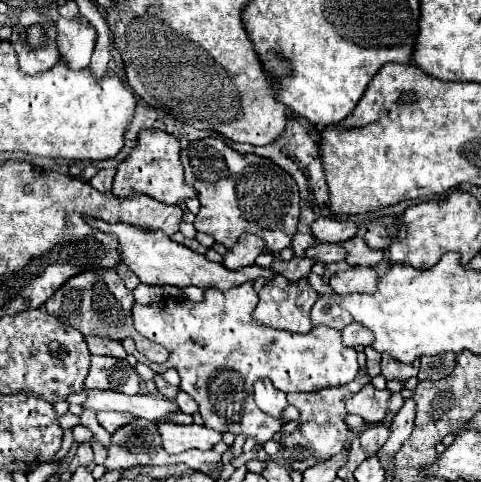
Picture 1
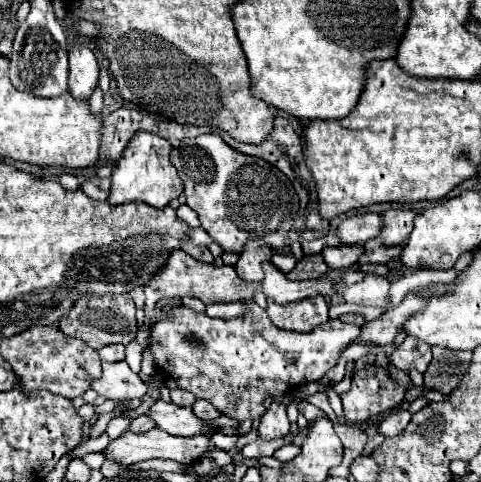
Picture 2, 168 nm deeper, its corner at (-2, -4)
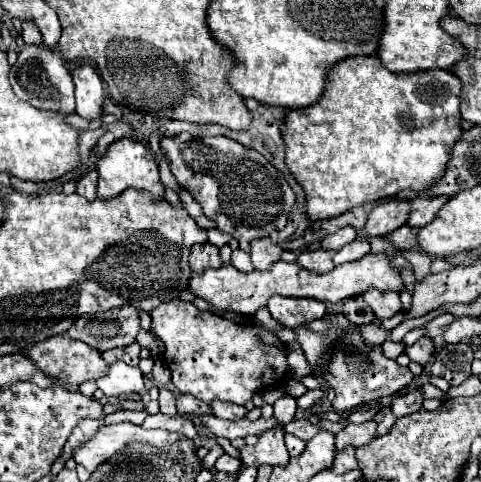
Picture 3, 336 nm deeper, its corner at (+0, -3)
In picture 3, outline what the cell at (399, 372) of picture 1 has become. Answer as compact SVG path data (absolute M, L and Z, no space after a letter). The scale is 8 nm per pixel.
M426 336L418 338L412 346L406 346L406 350L404 350L404 354L406 354L412 362L416 362L416 364L420 364L420 366L426 366L426 362L428 362L430 356L432 356L432 352L434 352L434 344L432 344L432 340L426 338Z

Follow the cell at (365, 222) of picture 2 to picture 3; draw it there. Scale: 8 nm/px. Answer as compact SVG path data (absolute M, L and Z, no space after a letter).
M386 202L378 204L370 214L362 230L368 236L386 236L396 228L404 226L408 218L408 202Z

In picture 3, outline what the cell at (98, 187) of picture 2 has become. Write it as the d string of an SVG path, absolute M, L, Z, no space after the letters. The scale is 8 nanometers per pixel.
M92 170L76 182L76 192L88 200L96 200L96 182L98 182L98 174L96 170Z

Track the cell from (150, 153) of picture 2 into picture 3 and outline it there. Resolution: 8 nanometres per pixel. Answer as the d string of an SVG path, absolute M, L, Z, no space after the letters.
M122 138L110 144L108 152L96 164L96 170L100 176L98 178L98 198L110 200L110 198L120 196L128 188L136 188L136 190L150 192L154 200L164 200L164 184L160 182L158 162L138 138Z

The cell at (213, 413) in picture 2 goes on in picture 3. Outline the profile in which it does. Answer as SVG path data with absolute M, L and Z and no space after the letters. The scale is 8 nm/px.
M212 402L210 404L212 408L212 414L218 416L218 418L226 418L226 420L236 420L236 418L242 418L246 414L246 408L244 406L236 406L232 402Z

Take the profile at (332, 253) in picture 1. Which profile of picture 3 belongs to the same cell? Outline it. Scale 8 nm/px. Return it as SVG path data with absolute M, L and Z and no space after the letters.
M366 238L354 240L354 242L350 242L348 246L344 246L344 248L340 248L340 250L336 252L334 258L332 258L332 262L334 262L336 266L338 266L338 264L344 264L344 262L354 262L354 260L366 256L368 252L370 252L370 242L368 242Z

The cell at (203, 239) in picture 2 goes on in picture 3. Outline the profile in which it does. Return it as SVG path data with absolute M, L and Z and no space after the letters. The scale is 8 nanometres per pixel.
M210 228L210 230L208 230L208 242L210 242L210 244L214 244L214 246L218 246L218 248L222 248L224 244L228 244L230 240L232 240L232 236L230 236L230 234L218 232L216 228Z

